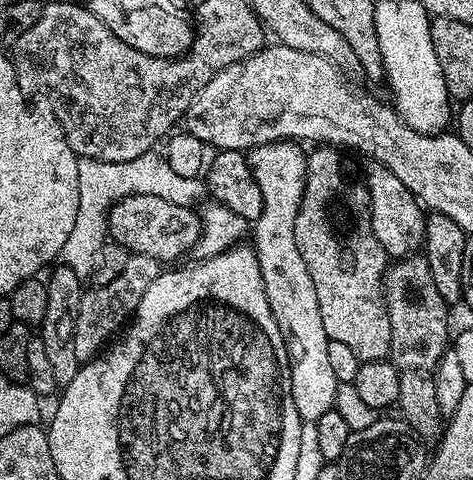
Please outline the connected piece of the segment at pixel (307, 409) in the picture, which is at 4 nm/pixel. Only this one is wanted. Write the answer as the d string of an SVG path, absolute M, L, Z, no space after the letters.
M284 140L256 146L250 151L251 171L261 188L263 201L263 215L253 222L253 249L261 268L273 320L277 320L277 328L281 328L291 361L293 404L297 404L297 412L304 422L314 423L334 407L340 382L337 376L333 376L333 367L329 365L329 339L321 324L317 288L313 288L309 268L305 268L305 260L301 260L295 239L295 217L305 192L307 175L307 154L299 146L302 145Z

